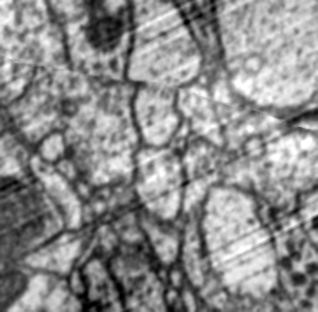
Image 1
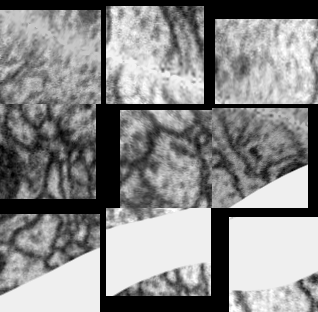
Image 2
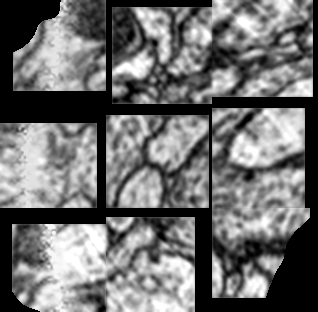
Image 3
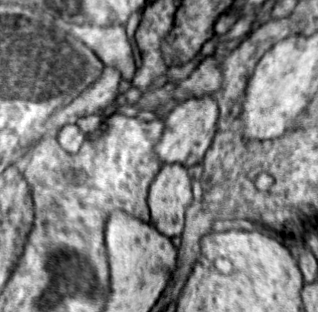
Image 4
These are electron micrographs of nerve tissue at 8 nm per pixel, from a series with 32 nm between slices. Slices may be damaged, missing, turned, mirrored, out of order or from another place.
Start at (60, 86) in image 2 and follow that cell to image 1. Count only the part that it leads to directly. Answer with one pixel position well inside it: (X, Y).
(95, 118)

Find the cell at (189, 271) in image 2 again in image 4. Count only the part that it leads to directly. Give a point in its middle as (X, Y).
(206, 79)

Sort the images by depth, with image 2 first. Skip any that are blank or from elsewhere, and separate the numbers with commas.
2, 1, 4, 3

